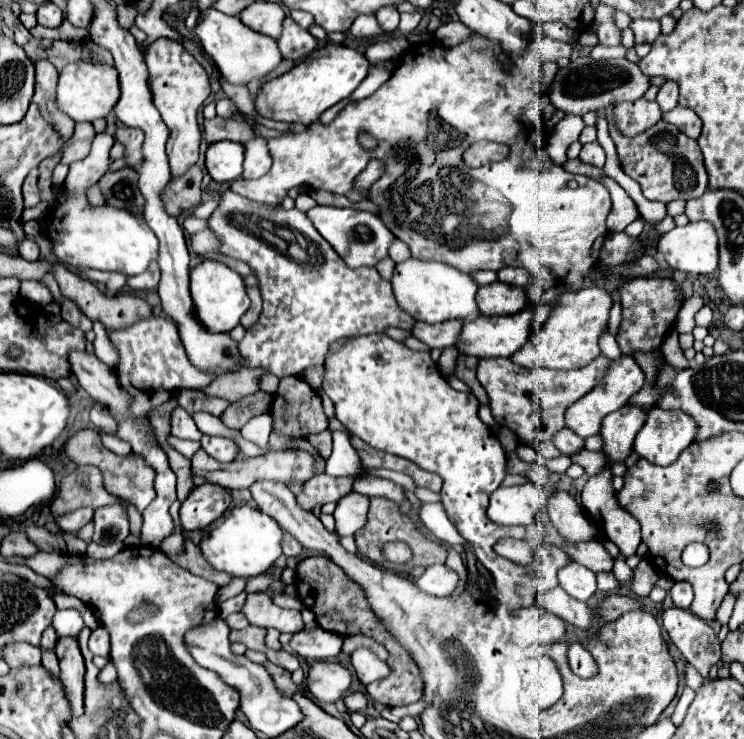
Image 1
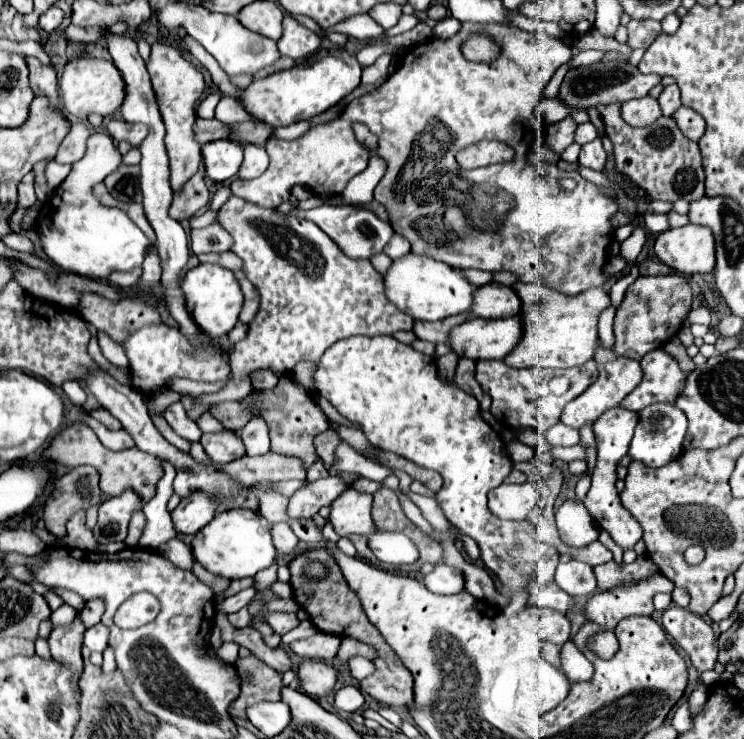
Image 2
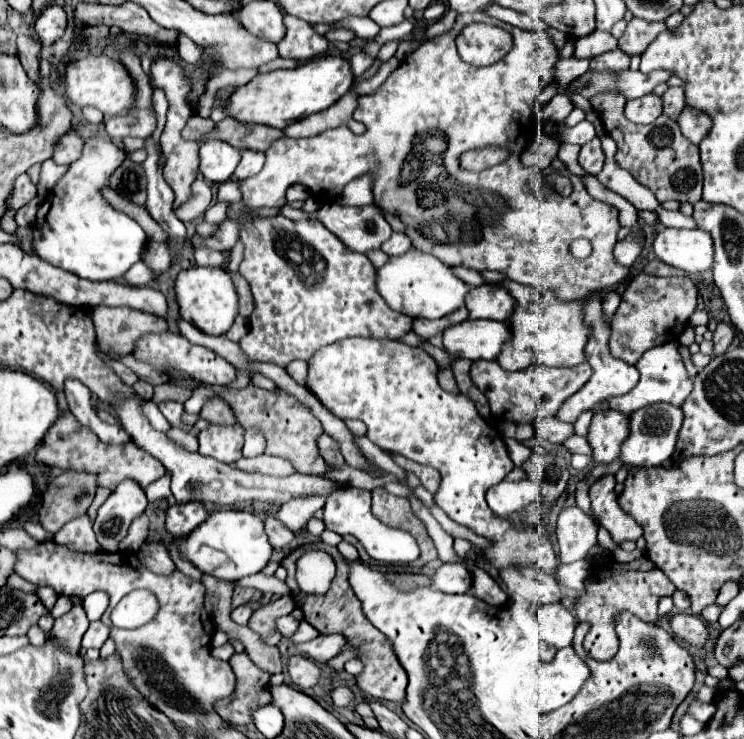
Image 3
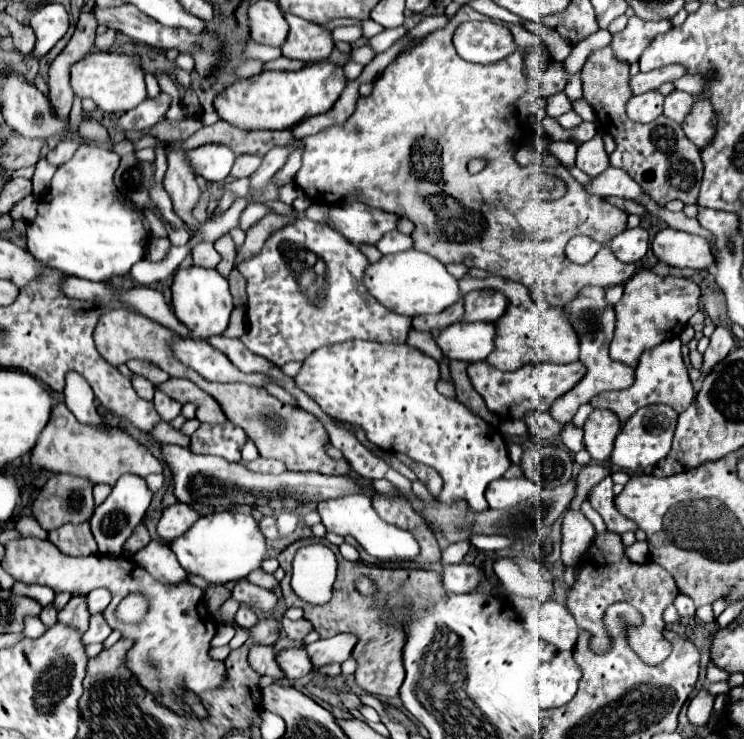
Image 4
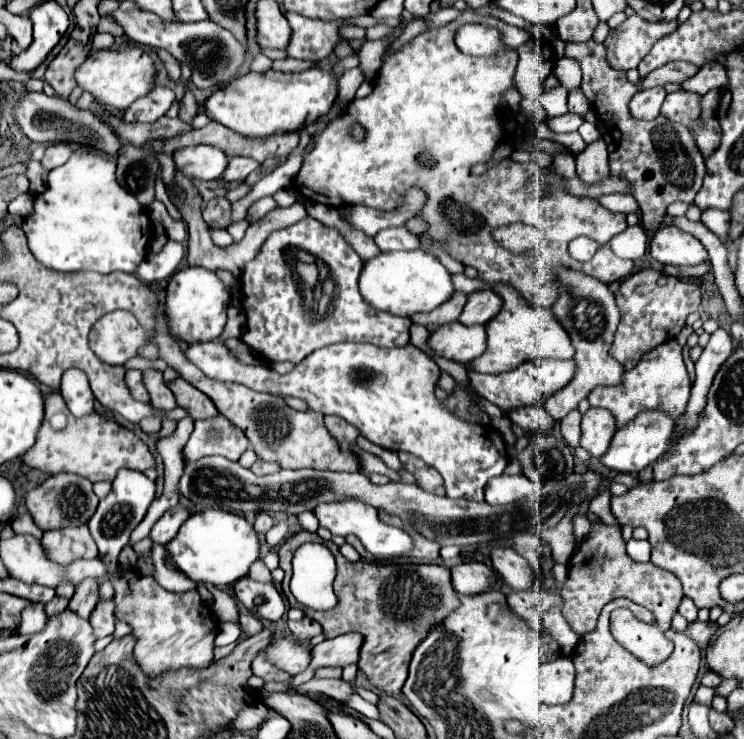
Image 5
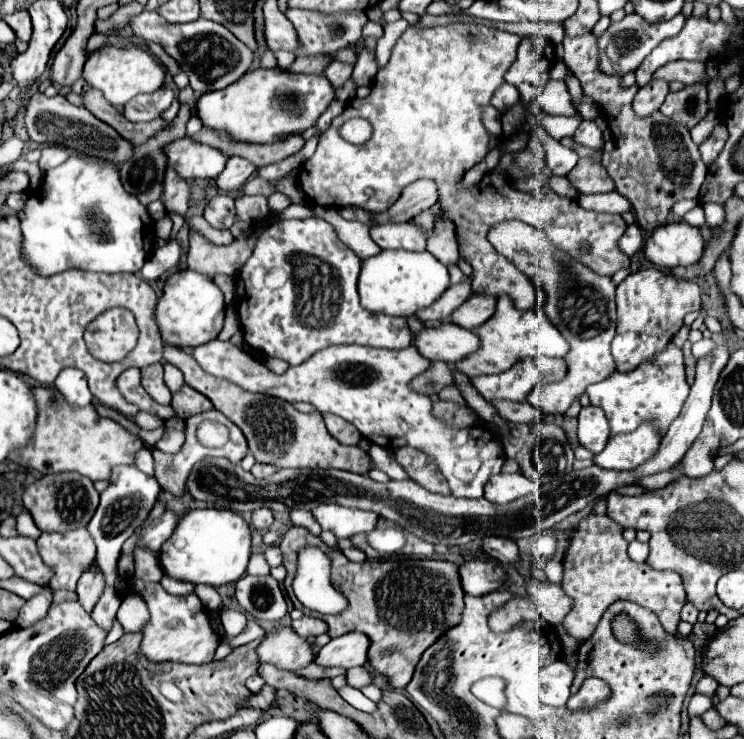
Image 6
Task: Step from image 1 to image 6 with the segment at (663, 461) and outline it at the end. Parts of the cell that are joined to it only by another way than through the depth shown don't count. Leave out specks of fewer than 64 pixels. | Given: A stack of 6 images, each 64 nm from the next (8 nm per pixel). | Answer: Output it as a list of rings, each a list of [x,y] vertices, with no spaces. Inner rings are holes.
[[[642,424],[632,434],[628,432],[622,436],[612,436],[606,448],[594,456],[594,462],[600,468],[618,470],[618,472],[638,468],[658,452],[662,436],[664,434],[656,432],[652,424]]]

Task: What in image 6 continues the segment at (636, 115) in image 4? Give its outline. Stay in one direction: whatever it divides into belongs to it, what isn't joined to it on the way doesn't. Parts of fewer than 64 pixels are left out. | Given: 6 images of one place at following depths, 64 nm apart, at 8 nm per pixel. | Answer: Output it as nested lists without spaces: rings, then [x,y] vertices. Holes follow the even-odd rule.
[[[664,80],[648,82],[646,86],[638,88],[638,94],[634,96],[632,108],[640,118],[648,118],[660,110],[666,94],[668,94],[668,82],[664,82]]]

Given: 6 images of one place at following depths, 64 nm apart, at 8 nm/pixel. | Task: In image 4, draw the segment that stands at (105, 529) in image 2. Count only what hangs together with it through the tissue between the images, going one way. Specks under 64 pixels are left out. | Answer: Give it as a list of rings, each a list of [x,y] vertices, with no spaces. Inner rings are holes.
[[[124,474],[112,488],[110,496],[94,510],[92,518],[90,518],[90,526],[92,526],[92,534],[98,542],[98,548],[102,554],[106,556],[120,556],[122,552],[122,544],[126,542],[126,538],[132,534],[132,528],[144,518],[146,508],[150,506],[152,500],[152,492],[146,486],[146,480],[140,480],[134,474]]]

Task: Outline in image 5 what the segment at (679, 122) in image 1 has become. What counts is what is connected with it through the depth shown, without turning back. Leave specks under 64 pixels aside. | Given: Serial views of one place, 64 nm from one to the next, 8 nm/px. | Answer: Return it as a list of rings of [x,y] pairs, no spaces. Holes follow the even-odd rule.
[[[714,88],[710,90],[706,96],[702,96],[702,114],[700,118],[690,126],[690,132],[694,136],[694,142],[698,144],[702,156],[710,156],[710,152],[714,152],[720,144],[720,124],[714,118],[714,110],[718,106],[718,98],[720,98],[720,90]]]

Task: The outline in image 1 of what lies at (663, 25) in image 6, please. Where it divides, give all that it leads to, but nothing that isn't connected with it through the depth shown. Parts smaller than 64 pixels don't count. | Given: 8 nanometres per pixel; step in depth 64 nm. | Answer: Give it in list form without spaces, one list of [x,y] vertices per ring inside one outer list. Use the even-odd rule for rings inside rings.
[[[632,20],[630,28],[634,30],[636,44],[640,42],[654,42],[660,36],[660,24],[658,20]]]

